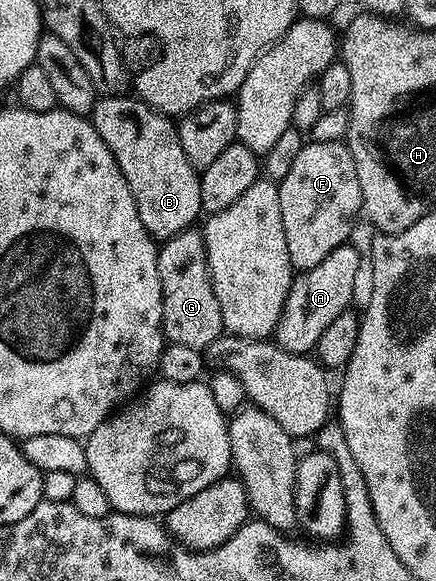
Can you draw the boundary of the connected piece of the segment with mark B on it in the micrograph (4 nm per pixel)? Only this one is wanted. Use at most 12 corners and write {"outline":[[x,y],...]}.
{"outline":[[129,94],[91,119],[164,242],[202,215],[177,124]]}

